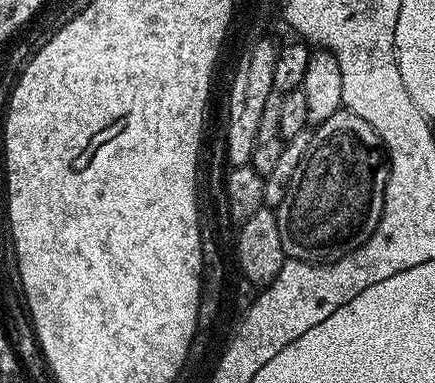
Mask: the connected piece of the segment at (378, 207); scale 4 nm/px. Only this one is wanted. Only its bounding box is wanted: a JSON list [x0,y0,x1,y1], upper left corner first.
[276,110,388,266]

